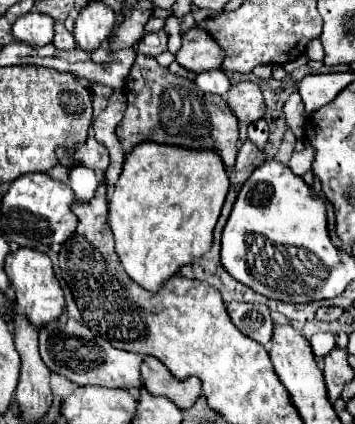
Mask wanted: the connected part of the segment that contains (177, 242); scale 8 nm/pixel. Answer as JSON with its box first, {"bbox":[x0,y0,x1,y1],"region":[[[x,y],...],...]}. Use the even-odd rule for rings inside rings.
{"bbox":[109,142,227,292],"region":[[[155,142],[131,150],[109,202],[115,250],[129,278],[149,292],[159,292],[165,280],[209,252],[227,190],[227,170],[211,150],[197,152]]]}

